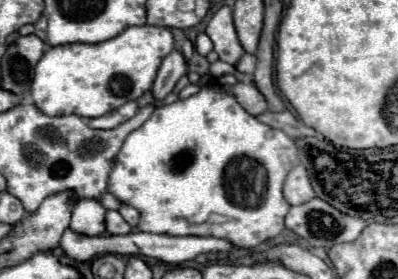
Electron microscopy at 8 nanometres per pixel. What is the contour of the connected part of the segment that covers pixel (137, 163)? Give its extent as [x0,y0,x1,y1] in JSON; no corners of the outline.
[108,82,298,250]

